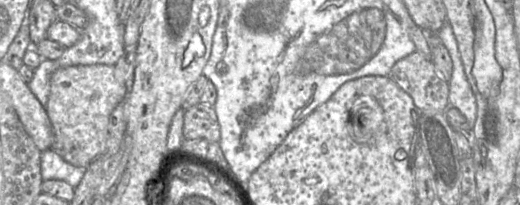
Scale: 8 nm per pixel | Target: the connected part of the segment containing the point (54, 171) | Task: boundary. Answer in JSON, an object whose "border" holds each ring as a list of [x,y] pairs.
{"border":[[[53,149],[41,153],[40,164],[43,181],[62,180],[73,188],[78,186],[86,170],[86,168],[75,167],[66,162]]]}

